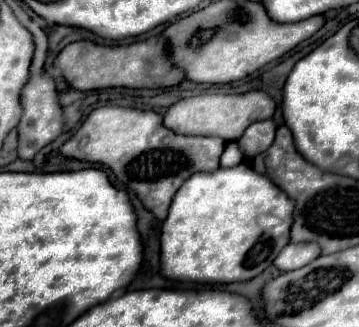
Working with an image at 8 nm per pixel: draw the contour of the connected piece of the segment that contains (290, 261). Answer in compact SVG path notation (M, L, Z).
M288 243L280 251L280 255L274 259L274 265L280 271L292 271L292 269L304 267L304 263L310 263L318 255L320 255L320 251L316 251L316 247L312 247L312 243Z

